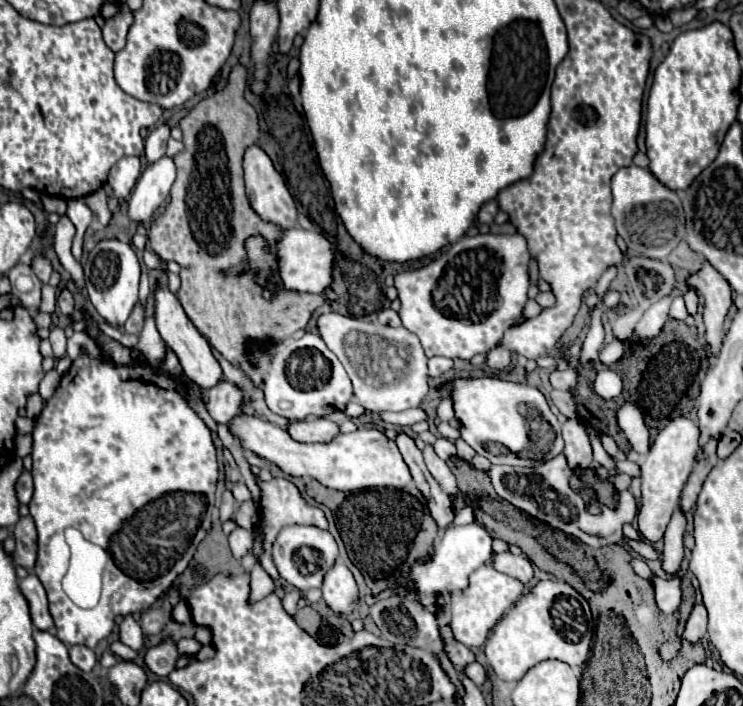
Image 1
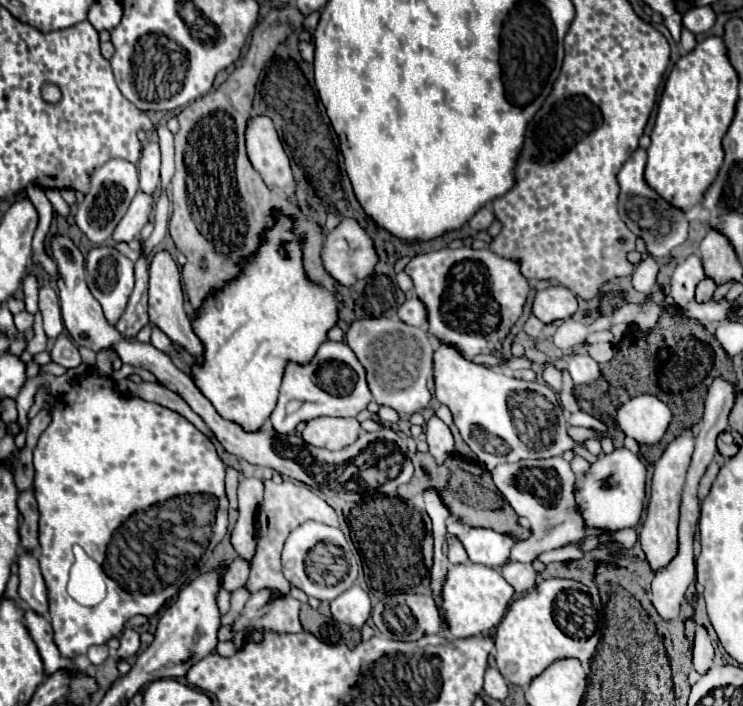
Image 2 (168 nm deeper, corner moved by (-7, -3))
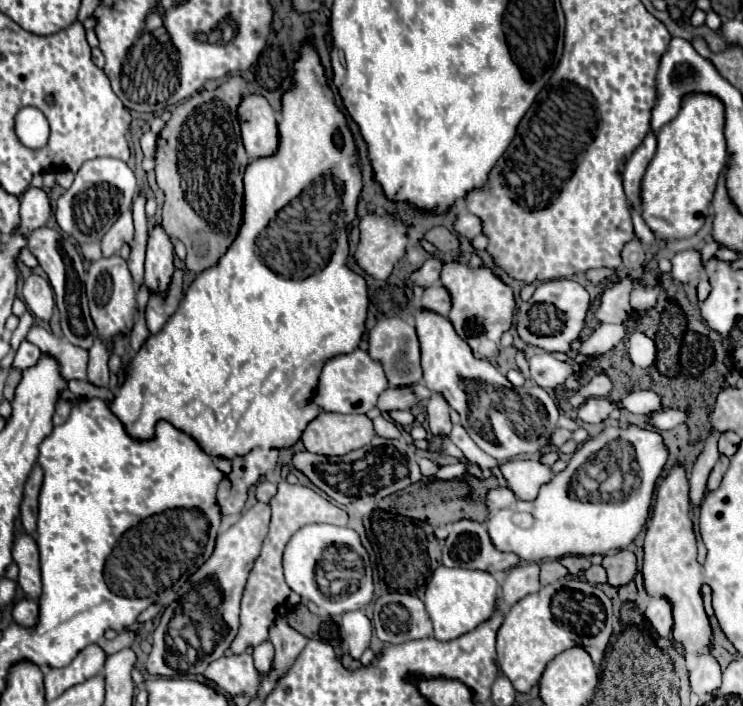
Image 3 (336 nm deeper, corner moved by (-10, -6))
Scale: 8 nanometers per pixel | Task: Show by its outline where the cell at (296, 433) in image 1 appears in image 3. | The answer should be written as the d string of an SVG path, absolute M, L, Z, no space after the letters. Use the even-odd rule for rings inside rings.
M320 413L302 433L302 443L318 455L346 455L360 449L374 437L372 421L366 415Z

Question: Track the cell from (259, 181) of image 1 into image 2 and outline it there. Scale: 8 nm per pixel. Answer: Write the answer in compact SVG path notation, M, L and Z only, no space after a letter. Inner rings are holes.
M269 116L251 118L247 124L245 140L247 156L265 184L283 188L289 198L295 196L295 180L291 174L289 158L277 136L273 120L269 120Z

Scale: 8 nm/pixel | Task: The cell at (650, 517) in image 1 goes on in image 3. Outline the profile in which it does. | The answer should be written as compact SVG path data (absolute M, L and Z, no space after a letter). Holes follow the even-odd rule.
M676 463L658 485L652 519L644 539L644 587L650 595L664 595L674 603L674 639L684 653L706 651L712 639L710 623L702 605L702 565L696 561L696 537L688 507L688 477L682 463Z

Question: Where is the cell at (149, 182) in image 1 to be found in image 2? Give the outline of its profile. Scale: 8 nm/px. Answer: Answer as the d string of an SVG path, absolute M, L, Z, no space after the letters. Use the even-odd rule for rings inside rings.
M137 192L137 196L133 198L127 214L115 226L111 238L115 242L131 242L133 238L137 238L139 232L141 232L141 228L145 226L145 222L151 216L151 210L153 210L153 196Z

